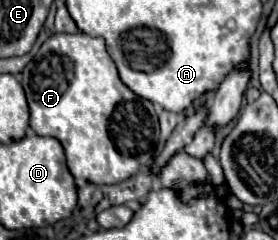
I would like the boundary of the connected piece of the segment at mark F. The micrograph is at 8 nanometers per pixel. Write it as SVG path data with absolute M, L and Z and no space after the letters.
M54 34L50 36L22 70L22 88L30 106L30 128L38 136L52 136L60 140L66 152L66 164L74 178L86 178L92 184L118 184L134 176L142 166L152 162L154 148L160 138L158 114L152 102L140 98L122 84L112 58L106 52L104 40L76 34Z

